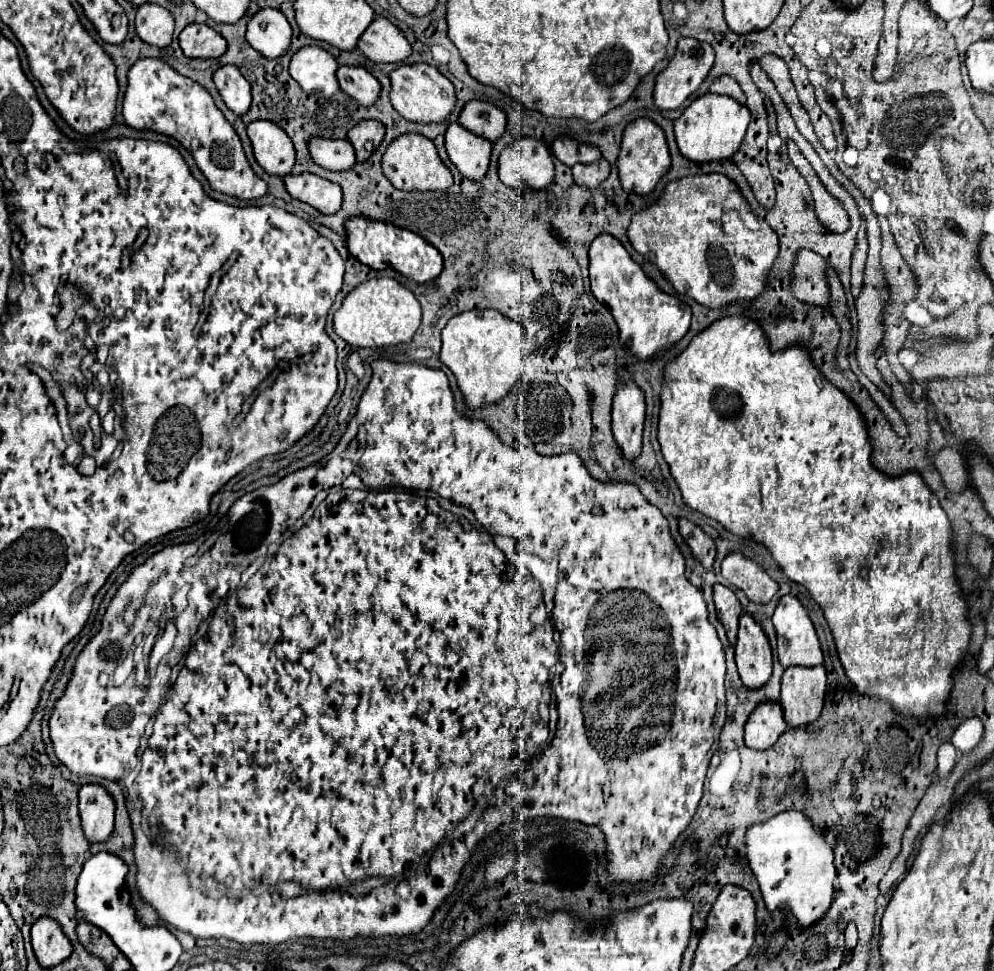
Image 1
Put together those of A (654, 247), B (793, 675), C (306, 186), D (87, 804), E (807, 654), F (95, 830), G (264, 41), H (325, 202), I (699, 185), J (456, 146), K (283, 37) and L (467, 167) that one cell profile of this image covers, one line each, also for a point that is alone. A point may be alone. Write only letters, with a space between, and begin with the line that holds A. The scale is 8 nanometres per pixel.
A I
B
C H
D F
E
G K
J L

